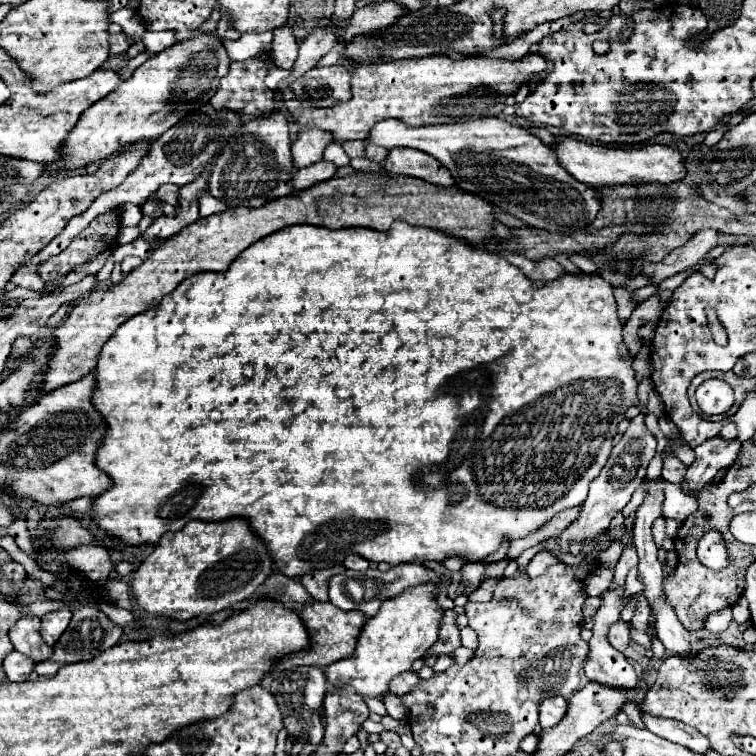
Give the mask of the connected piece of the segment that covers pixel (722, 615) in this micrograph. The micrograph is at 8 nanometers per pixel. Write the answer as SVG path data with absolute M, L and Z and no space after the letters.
M727 606L727 608L723 608L723 610L715 612L715 614L711 614L711 618L705 622L705 628L711 630L711 632L723 632L723 630L729 628L731 620L733 620L731 608Z

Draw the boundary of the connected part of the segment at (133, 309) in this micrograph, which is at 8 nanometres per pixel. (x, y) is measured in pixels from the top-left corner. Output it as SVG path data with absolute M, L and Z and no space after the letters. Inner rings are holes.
M355 172L345 178L331 178L301 192L293 190L287 198L277 198L275 202L267 202L259 208L229 208L221 214L199 218L187 226L187 230L175 234L175 238L161 242L153 254L119 284L107 290L97 288L85 298L77 300L67 322L53 332L55 346L49 354L47 372L39 384L41 394L57 390L93 372L97 366L97 356L113 332L131 316L159 306L161 298L171 294L185 278L199 272L225 272L247 246L285 226L313 224L331 230L361 226L385 232L393 220L405 220L411 226L435 228L451 234L453 238L481 244L493 238L491 222L495 218L493 206L483 202L479 196L471 196L455 186L443 190L417 178L391 176L387 172ZM335 194L341 194L341 198L335 200Z

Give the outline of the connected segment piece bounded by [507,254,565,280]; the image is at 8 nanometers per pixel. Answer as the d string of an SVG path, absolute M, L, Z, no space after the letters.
M507 254L507 260L521 268L531 280L555 280L565 274L553 258L547 258L547 262L527 262L527 258L519 258L519 254Z

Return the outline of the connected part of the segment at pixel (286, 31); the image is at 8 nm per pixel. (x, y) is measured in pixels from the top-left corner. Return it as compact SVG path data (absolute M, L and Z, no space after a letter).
M289 26L273 30L273 44L271 44L271 58L277 68L291 70L293 62L297 60L297 42L293 30Z

